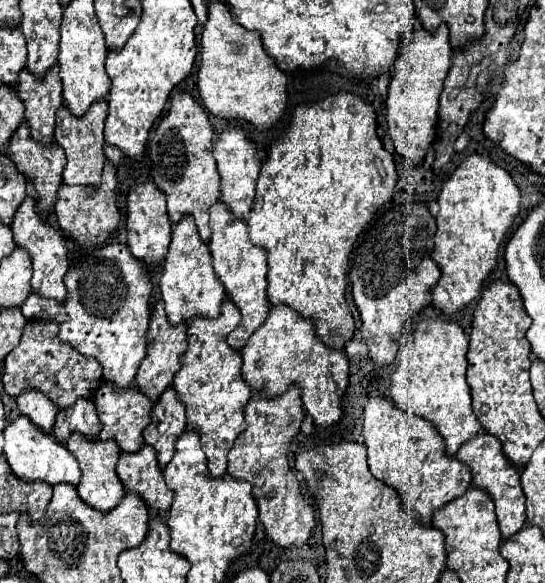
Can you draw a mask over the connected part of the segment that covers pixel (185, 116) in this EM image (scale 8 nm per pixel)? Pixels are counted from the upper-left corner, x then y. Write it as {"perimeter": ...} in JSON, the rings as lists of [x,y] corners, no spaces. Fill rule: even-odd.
{"perimeter":[[[175,91],[169,103],[167,117],[163,117],[151,131],[149,159],[151,177],[157,187],[167,195],[167,211],[171,221],[179,221],[181,215],[189,213],[195,217],[201,239],[207,243],[209,231],[209,207],[219,199],[219,171],[211,155],[215,143],[215,131],[209,123],[207,111],[187,93]]]}

